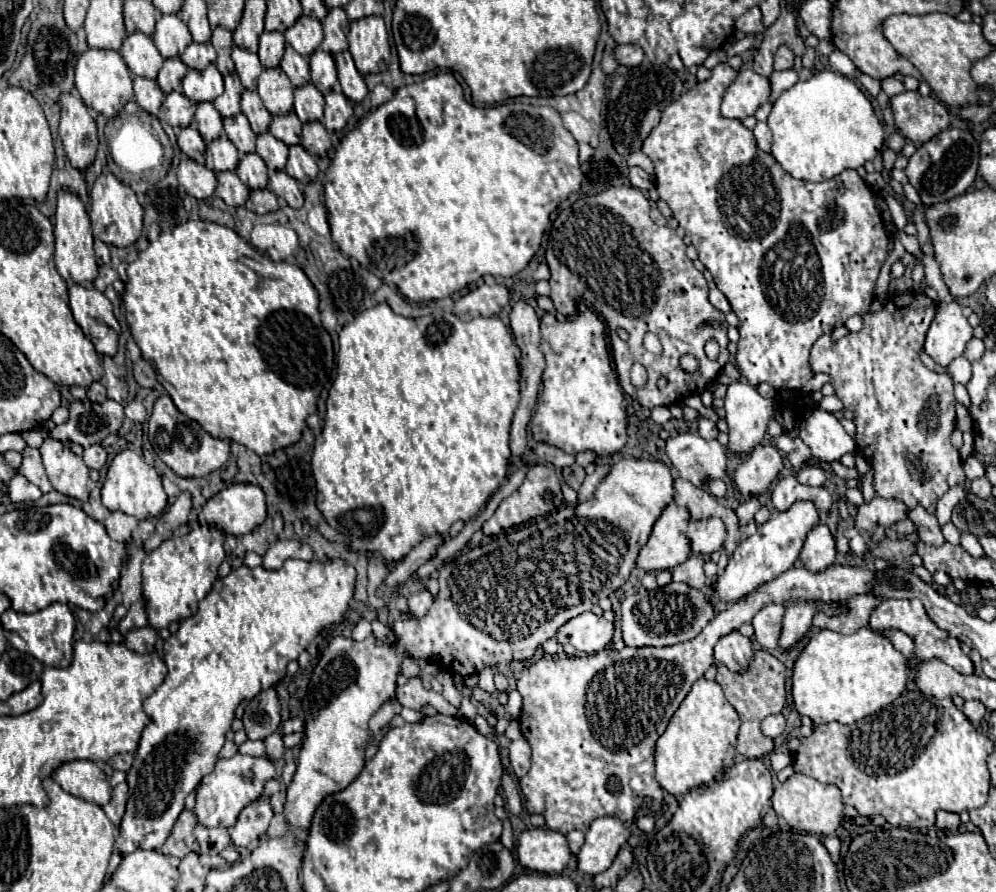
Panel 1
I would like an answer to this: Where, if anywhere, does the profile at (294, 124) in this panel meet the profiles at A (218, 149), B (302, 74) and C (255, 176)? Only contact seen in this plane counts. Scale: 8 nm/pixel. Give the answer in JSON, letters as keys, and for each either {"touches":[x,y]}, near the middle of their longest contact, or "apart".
{"A":"apart","B":"apart","C":"apart"}

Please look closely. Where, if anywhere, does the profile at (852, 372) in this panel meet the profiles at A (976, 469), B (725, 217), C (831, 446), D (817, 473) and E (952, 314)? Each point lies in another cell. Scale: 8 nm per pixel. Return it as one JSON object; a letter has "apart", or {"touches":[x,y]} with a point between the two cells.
{"A":{"touches":[964,472]},"B":{"touches":[811,348]},"C":{"touches":[855,443]},"D":"apart","E":{"touches":[929,326]}}

